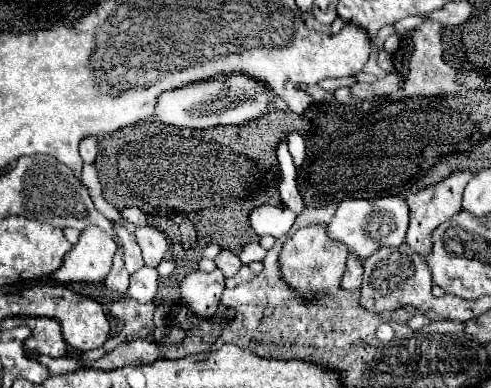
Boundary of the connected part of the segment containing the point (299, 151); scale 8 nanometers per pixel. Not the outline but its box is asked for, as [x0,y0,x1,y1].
[287,131,305,169]

